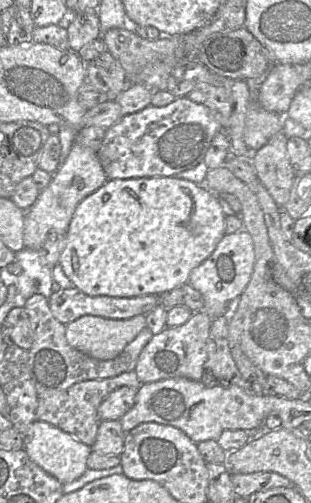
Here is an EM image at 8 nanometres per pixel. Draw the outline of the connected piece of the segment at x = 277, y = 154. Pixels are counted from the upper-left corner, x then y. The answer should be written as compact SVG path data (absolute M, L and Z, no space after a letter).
M279 131L263 147L251 152L251 162L258 180L280 209L283 209L289 199L295 178L287 155L286 142L283 131Z

